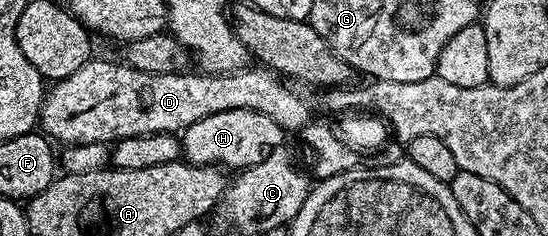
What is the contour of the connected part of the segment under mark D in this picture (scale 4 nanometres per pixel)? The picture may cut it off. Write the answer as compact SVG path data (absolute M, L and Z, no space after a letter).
M91 59L75 75L67 75L62 81L50 84L41 102L39 125L54 142L62 141L62 146L99 145L113 143L123 137L138 137L152 133L180 134L191 123L199 123L207 115L215 115L219 111L232 109L250 109L263 115L271 115L275 123L279 123L286 131L301 131L311 121L309 105L293 89L288 89L286 82L278 74L264 68L246 67L235 73L219 73L206 75L200 71L186 71L159 75L144 73L132 69L130 65L113 61L97 61Z

